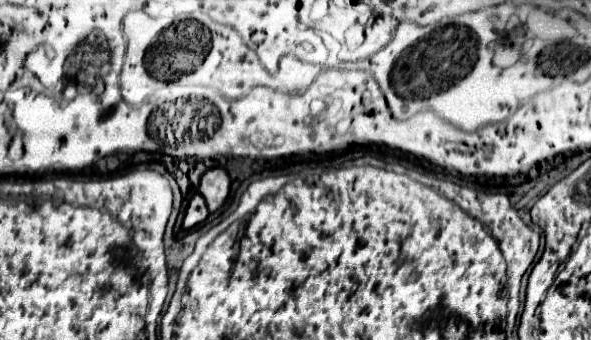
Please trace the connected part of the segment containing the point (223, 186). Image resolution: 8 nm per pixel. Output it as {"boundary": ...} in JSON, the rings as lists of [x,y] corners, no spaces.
{"boundary":[[[211,168],[203,174],[199,192],[205,196],[209,212],[217,212],[231,192],[231,178],[225,168]]]}

